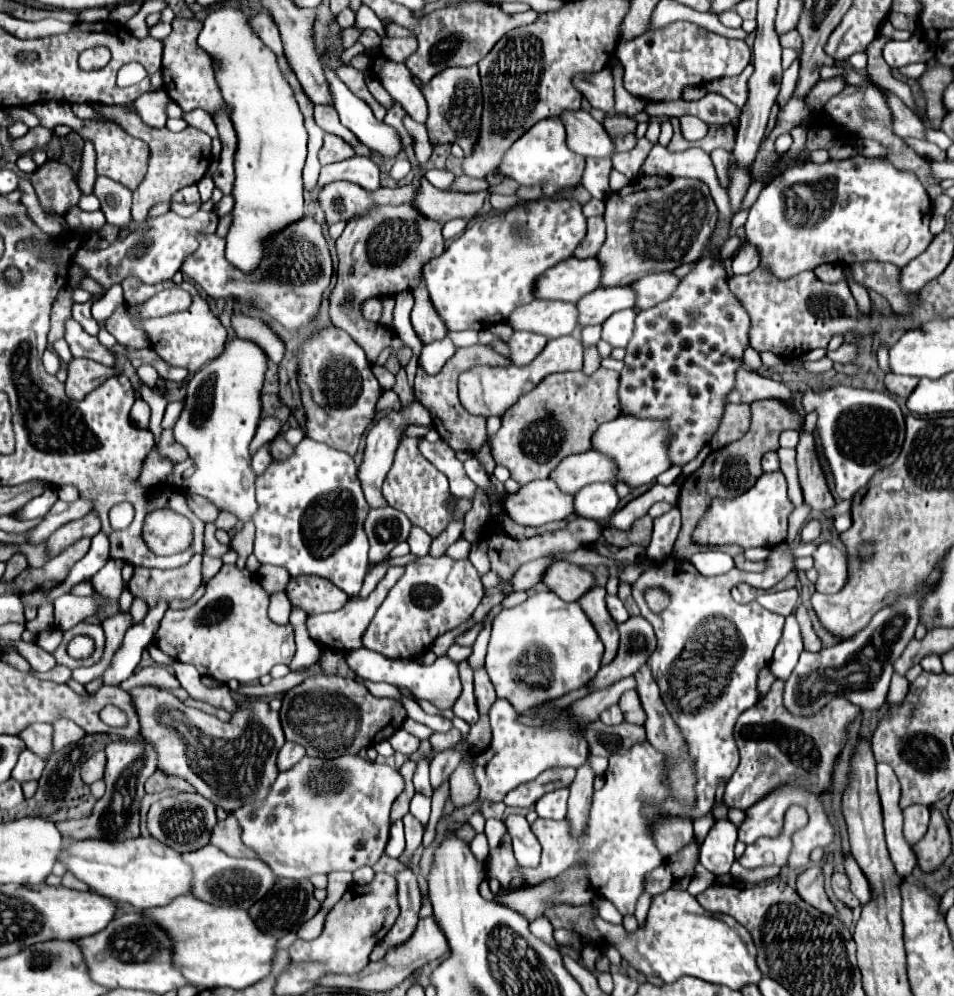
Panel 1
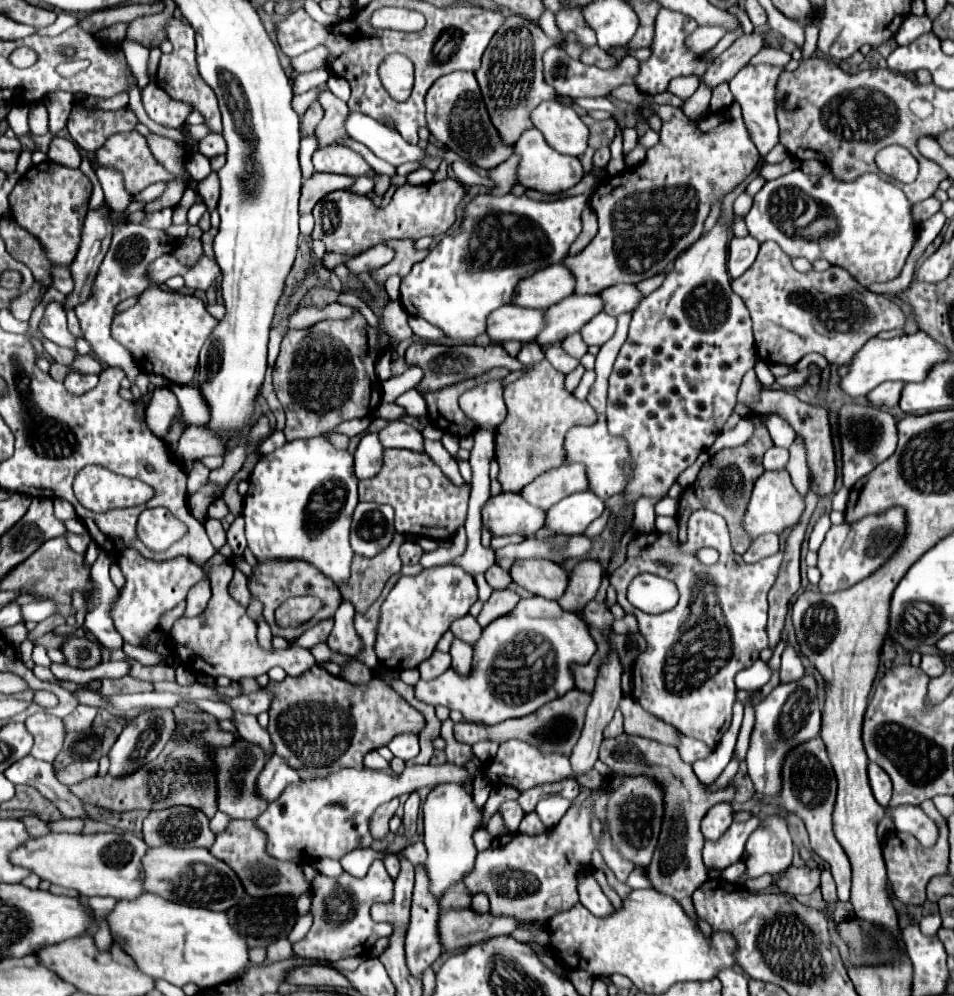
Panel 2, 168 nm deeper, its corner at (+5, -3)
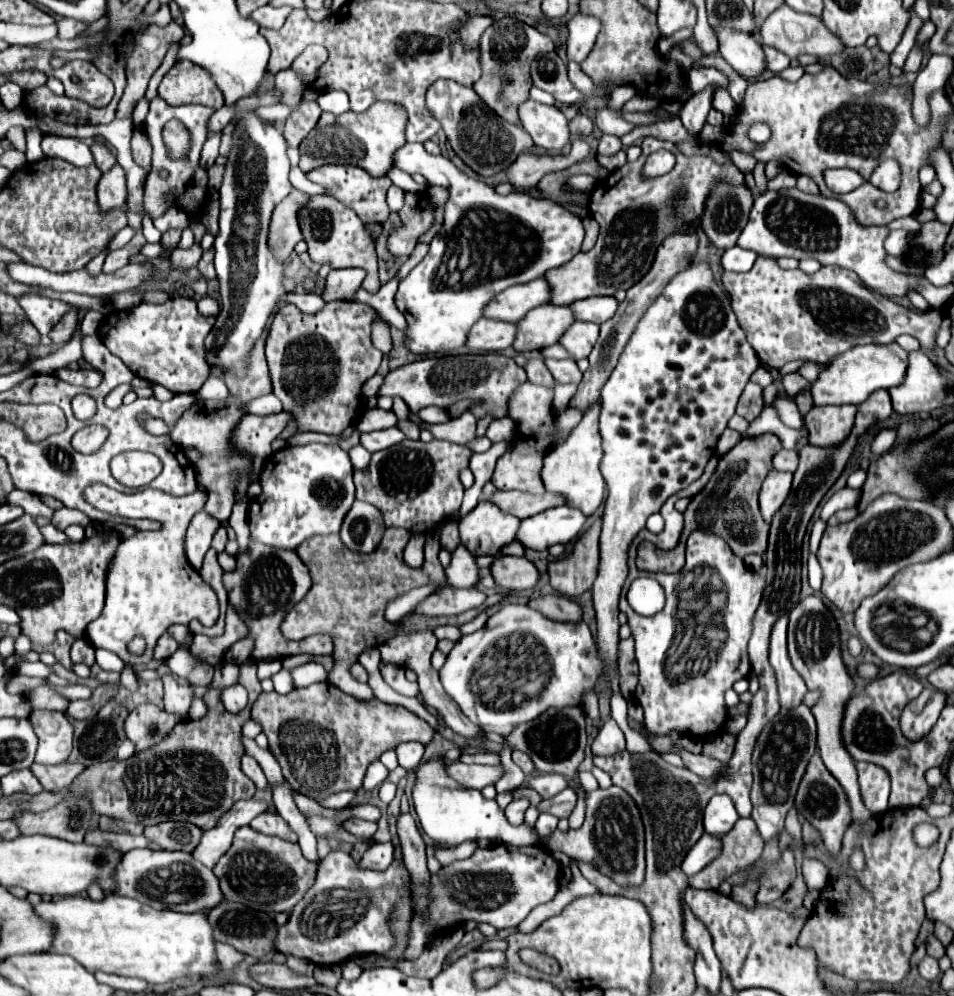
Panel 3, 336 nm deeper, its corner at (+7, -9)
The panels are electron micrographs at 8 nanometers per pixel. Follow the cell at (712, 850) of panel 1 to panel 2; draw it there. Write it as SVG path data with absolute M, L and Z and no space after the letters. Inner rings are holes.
M718 802L708 810L708 814L702 820L702 834L706 840L718 840L732 824L734 808L728 802Z

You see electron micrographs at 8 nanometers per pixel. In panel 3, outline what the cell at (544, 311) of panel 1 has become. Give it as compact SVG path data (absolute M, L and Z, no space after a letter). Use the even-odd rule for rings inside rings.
M480 318L480 322L476 322L470 330L466 346L478 352L502 352L506 348L512 348L514 340L516 340L516 324Z

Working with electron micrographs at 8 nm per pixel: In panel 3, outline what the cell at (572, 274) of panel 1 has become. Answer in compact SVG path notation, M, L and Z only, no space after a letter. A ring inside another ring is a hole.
M544 278L532 280L528 284L512 286L504 292L500 292L486 308L484 316L494 318L494 320L504 320L504 322L520 322L528 310L550 304L552 290Z

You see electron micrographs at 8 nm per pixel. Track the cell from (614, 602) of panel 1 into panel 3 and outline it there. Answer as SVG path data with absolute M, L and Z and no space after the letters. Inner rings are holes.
M544 596L544 598L534 598L528 602L534 610L542 612L550 620L556 622L580 622L582 620L582 608L578 602L562 598L562 596Z

